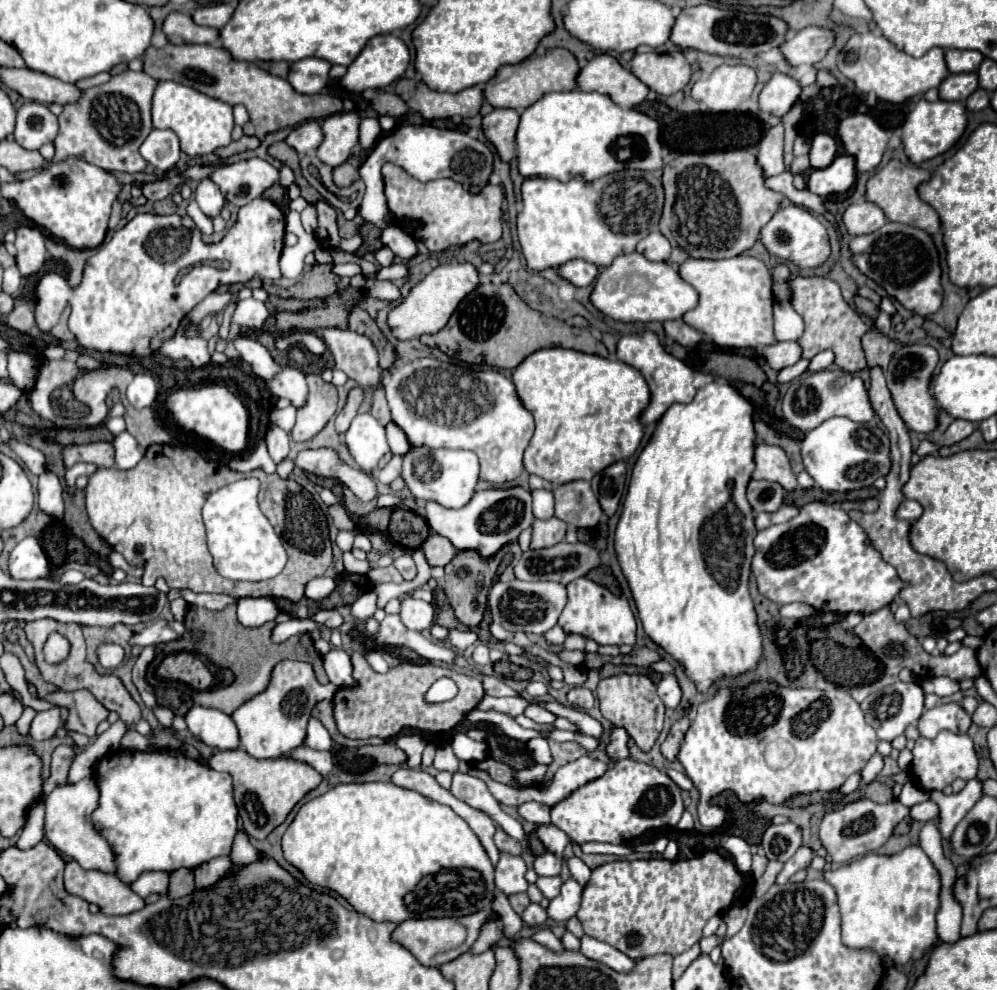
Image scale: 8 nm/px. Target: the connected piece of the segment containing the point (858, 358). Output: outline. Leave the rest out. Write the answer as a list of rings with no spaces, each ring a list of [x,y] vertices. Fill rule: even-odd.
[[[798,276],[790,282],[794,310],[804,318],[806,330],[798,344],[802,346],[802,358],[814,358],[822,350],[832,350],[836,354],[834,364],[846,372],[858,372],[866,368],[864,350],[860,348],[860,338],[870,328],[870,324],[856,314],[856,310],[842,298],[840,286],[830,278]]]

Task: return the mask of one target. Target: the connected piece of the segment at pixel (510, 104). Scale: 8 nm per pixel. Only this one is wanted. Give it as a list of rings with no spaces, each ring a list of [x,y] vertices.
[[[554,48],[542,56],[530,56],[516,66],[502,66],[502,70],[500,70],[502,76],[498,74],[494,80],[490,80],[484,86],[484,96],[494,108],[514,108],[514,110],[522,112],[524,108],[532,106],[536,100],[540,100],[540,96],[544,96],[548,92],[574,90],[578,72],[580,72],[580,66],[578,66],[578,60],[574,58],[574,54],[564,48]]]

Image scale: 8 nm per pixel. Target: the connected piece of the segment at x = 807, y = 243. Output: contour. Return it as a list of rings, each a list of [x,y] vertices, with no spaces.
[[[800,206],[780,208],[774,218],[760,230],[760,242],[764,244],[768,254],[774,254],[782,260],[790,260],[804,270],[814,270],[830,258],[830,240],[826,226],[812,212]]]

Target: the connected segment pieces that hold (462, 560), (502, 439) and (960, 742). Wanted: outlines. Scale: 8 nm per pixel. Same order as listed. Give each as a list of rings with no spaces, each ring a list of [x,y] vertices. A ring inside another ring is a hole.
[[[462,550],[462,552],[458,552],[452,558],[452,562],[448,566],[444,566],[444,570],[446,570],[446,576],[444,576],[444,582],[442,582],[444,594],[446,594],[448,602],[450,602],[456,618],[462,624],[466,624],[468,628],[476,628],[482,622],[484,610],[486,610],[486,604],[476,604],[476,576],[480,572],[484,572],[484,576],[486,576],[484,582],[490,582],[492,584],[502,558],[504,558],[504,550],[500,550],[498,554],[494,554],[490,558],[482,558],[478,552],[472,552],[472,550]]]
[[[418,358],[408,364],[396,366],[384,378],[386,398],[392,410],[392,420],[406,432],[410,446],[430,446],[430,448],[462,448],[472,450],[480,460],[480,480],[492,484],[508,484],[516,480],[522,470],[522,454],[532,438],[534,432],[534,418],[532,414],[520,404],[516,396],[516,386],[508,376],[498,370],[474,372],[464,370],[454,364],[440,362],[436,358]],[[434,400],[442,400],[442,410],[434,406]]]
[[[940,732],[936,738],[918,738],[916,746],[912,750],[914,760],[910,764],[910,774],[916,778],[920,788],[932,792],[932,790],[942,790],[944,786],[952,784],[956,778],[962,780],[972,780],[976,778],[978,772],[978,756],[974,750],[974,742],[968,734],[954,734],[954,732]]]

